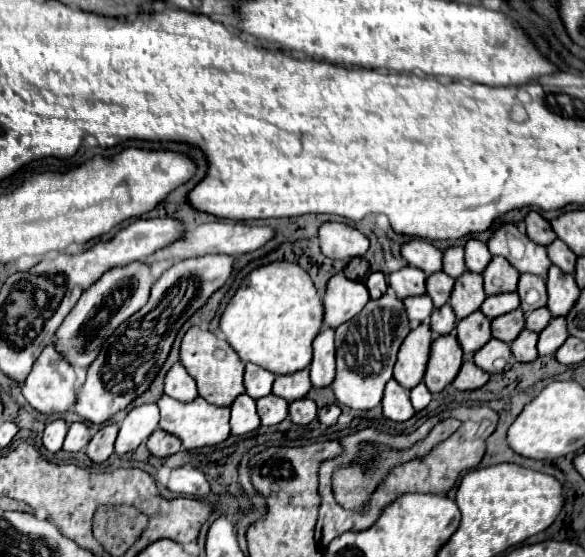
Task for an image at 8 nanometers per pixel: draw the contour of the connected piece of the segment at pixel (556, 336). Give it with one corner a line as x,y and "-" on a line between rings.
555,317
551,319
551,323
539,333
539,355
553,355
569,337
567,331
567,321
563,317

